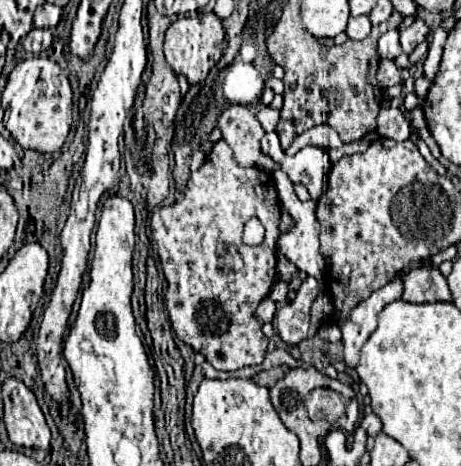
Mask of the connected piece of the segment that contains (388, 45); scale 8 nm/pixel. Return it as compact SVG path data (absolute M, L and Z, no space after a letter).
M391 29L379 39L379 57L381 59L397 59L401 55L401 45L399 45L399 31Z

